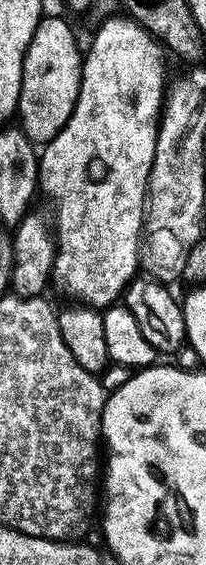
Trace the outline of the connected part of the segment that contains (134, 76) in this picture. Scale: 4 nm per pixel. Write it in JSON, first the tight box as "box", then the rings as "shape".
{"box":[37,16,167,308],"shape":[[[128,16],[121,18],[109,18],[97,30],[89,50],[84,51],[81,63],[81,87],[77,103],[73,109],[71,120],[61,131],[56,134],[50,142],[44,143],[39,154],[39,165],[37,176],[39,179],[39,190],[43,195],[53,201],[57,209],[57,222],[55,218],[55,237],[57,239],[57,259],[53,265],[56,281],[61,281],[71,293],[74,299],[80,300],[90,308],[108,308],[124,295],[126,287],[139,274],[139,251],[143,241],[143,227],[145,224],[145,212],[147,209],[147,195],[149,193],[149,177],[151,176],[151,164],[155,160],[155,140],[157,139],[157,124],[163,109],[163,103],[167,93],[167,77],[165,78],[166,51],[162,43],[153,35],[148,34],[139,23]]]}

